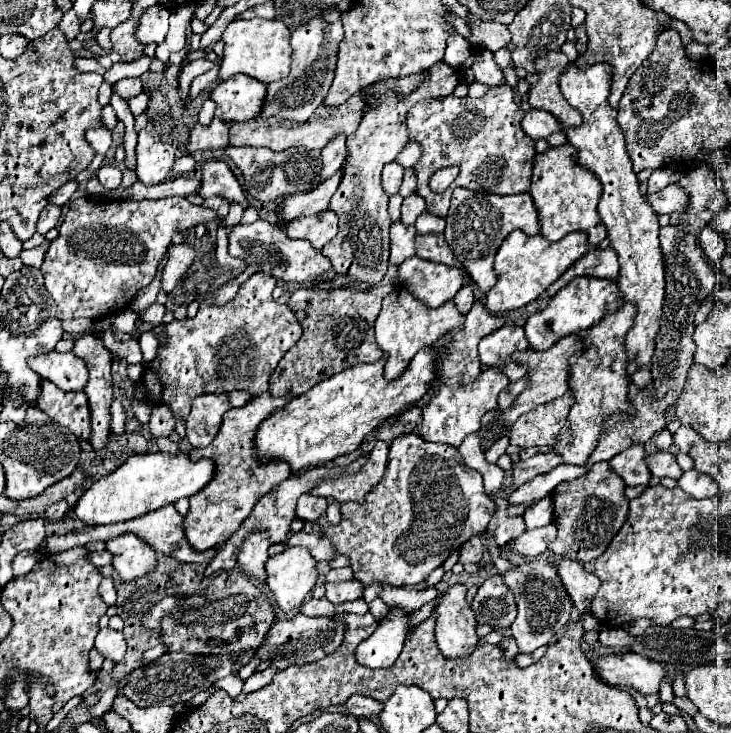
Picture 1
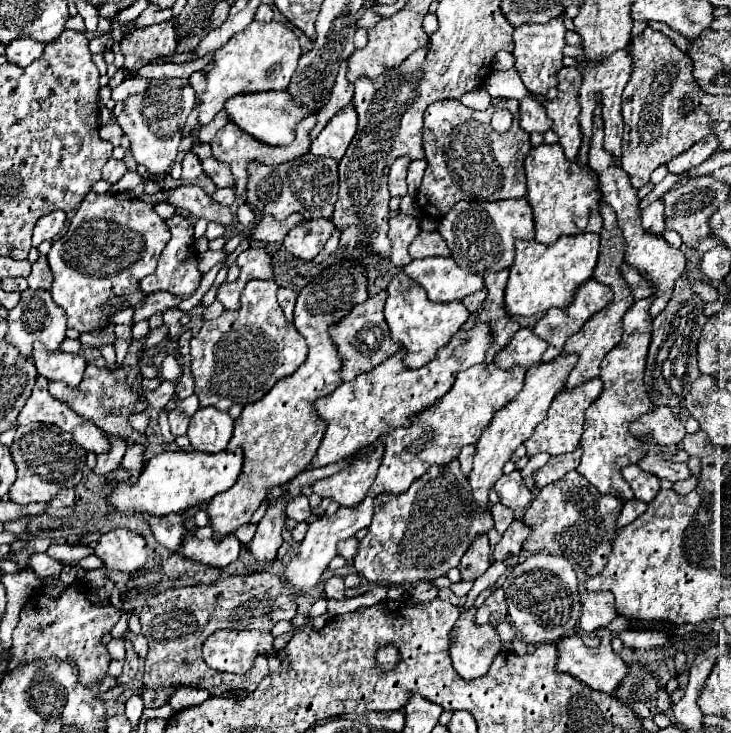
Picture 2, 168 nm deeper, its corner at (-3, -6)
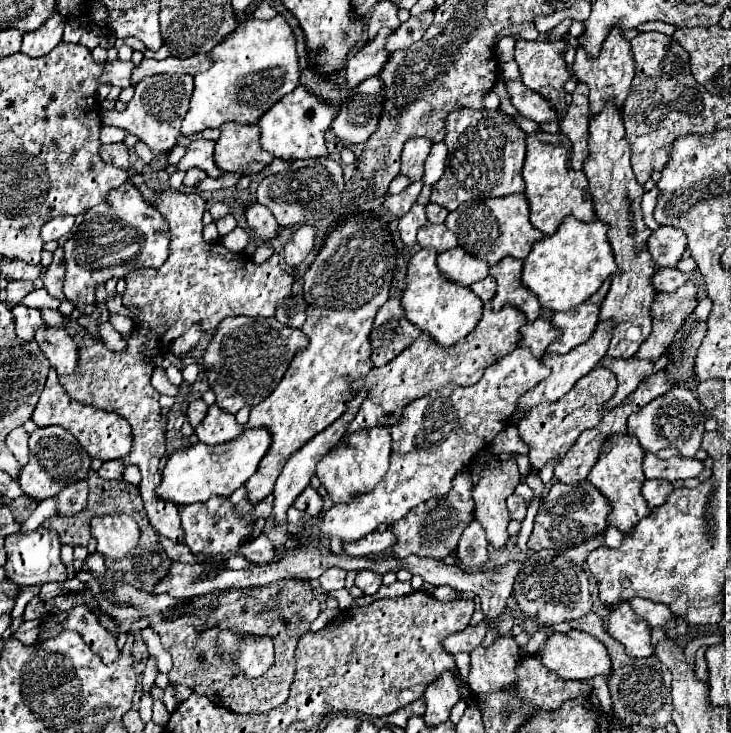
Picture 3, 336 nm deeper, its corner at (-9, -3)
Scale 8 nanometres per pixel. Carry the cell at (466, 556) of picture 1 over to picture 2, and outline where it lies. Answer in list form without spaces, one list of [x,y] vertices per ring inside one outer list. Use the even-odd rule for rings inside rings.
[[[479,534],[459,562],[461,580],[477,580],[491,566],[491,546],[487,534]]]

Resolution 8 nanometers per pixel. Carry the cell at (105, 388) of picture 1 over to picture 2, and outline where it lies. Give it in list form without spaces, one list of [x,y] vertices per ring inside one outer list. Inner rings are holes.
[[[109,436],[109,440],[113,440],[113,450],[109,450],[109,452],[105,452],[105,454],[99,454],[99,456],[97,456],[95,474],[99,474],[99,476],[101,476],[101,474],[109,474],[109,472],[117,470],[117,468],[119,468],[119,464],[121,464],[123,454],[125,454],[125,450],[127,450],[125,442],[121,442],[119,438]]]

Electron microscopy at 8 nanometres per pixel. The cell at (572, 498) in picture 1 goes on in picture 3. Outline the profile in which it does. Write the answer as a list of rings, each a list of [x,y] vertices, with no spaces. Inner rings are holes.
[[[589,481],[571,483],[571,485],[555,483],[549,489],[549,493],[541,499],[541,505],[535,517],[535,527],[527,545],[531,551],[577,547],[579,543],[585,543],[585,539],[601,535],[607,529],[609,513],[611,513],[611,503]]]

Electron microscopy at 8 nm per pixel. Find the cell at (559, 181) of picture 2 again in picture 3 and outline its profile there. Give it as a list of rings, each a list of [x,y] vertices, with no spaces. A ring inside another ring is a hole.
[[[541,131],[527,135],[527,157],[523,165],[523,179],[527,185],[525,195],[529,201],[531,223],[545,235],[553,235],[559,229],[561,221],[569,215],[573,215],[583,223],[597,219],[593,211],[591,193],[587,187],[587,177],[583,171],[575,171],[571,167],[571,141],[563,133],[551,135]]]

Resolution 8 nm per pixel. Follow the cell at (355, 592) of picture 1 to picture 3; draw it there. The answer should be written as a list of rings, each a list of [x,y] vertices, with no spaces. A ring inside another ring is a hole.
[[[331,567],[327,569],[321,577],[319,577],[319,583],[325,591],[337,591],[337,589],[343,589],[345,587],[345,569],[341,567]]]

